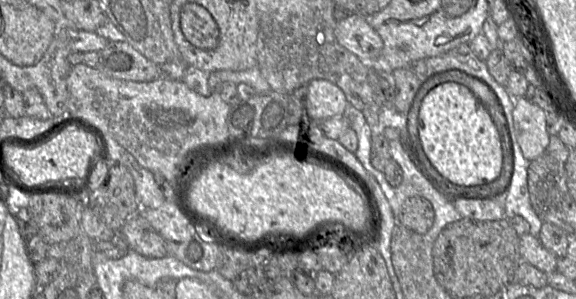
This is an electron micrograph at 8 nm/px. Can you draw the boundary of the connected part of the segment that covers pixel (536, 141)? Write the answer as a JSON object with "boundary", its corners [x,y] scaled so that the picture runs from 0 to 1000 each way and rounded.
{"boundary":[[[903,324],[892,338],[891,411],[910,528],[918,542],[929,535],[953,478],[948,375],[911,324]]]}

